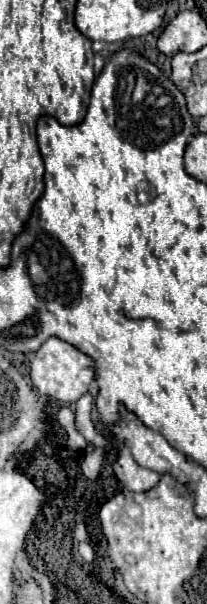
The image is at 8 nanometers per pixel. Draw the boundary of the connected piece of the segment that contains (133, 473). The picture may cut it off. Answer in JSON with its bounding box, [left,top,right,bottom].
[112,446,160,492]

